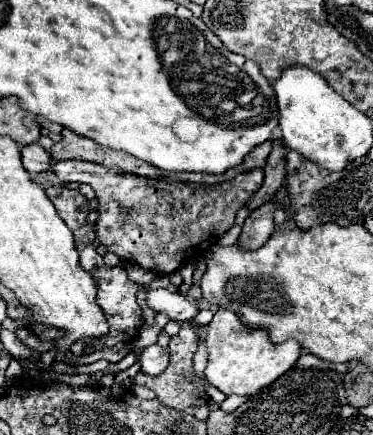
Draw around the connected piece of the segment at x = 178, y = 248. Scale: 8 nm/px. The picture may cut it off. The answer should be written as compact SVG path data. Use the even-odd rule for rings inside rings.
M64 160L54 164L62 184L86 182L98 198L98 240L110 252L124 260L136 260L138 266L154 274L172 274L192 258L204 256L234 224L236 212L262 186L264 172L252 170L232 180L204 186L184 182L162 182L126 172L114 172L100 164Z

